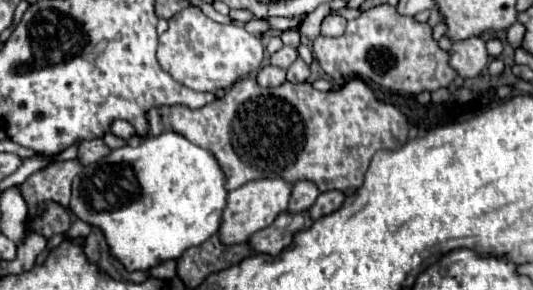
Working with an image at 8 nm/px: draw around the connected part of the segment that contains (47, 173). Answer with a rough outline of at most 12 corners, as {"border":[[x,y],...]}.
{"border":[[77,159],[49,163],[21,187],[29,213],[43,201],[69,209]]}

